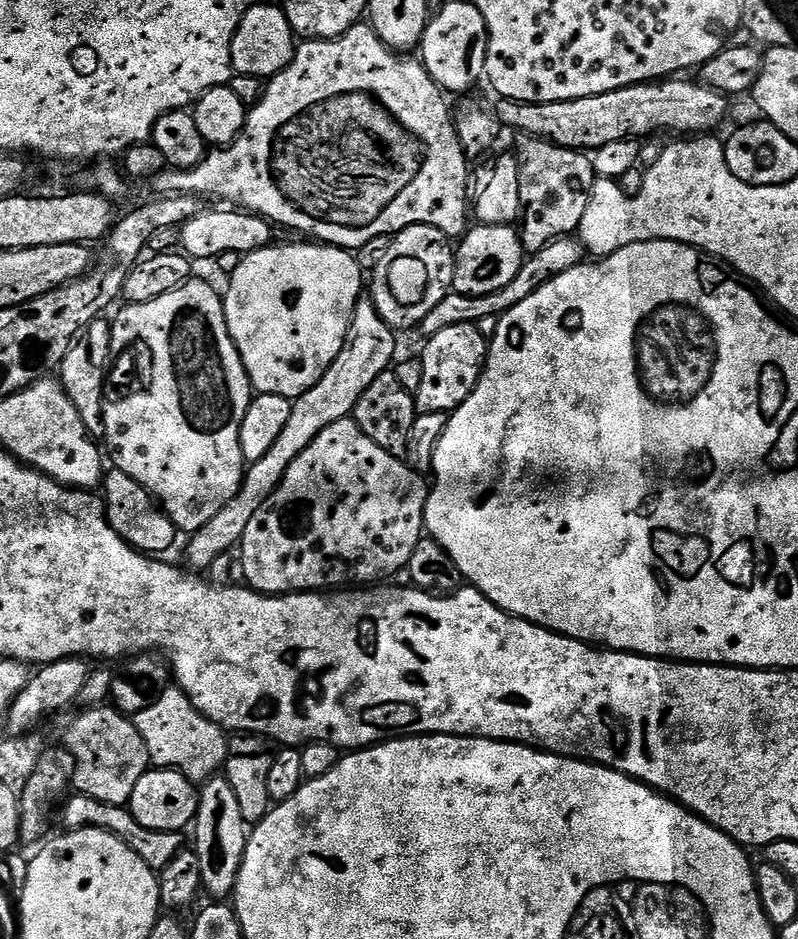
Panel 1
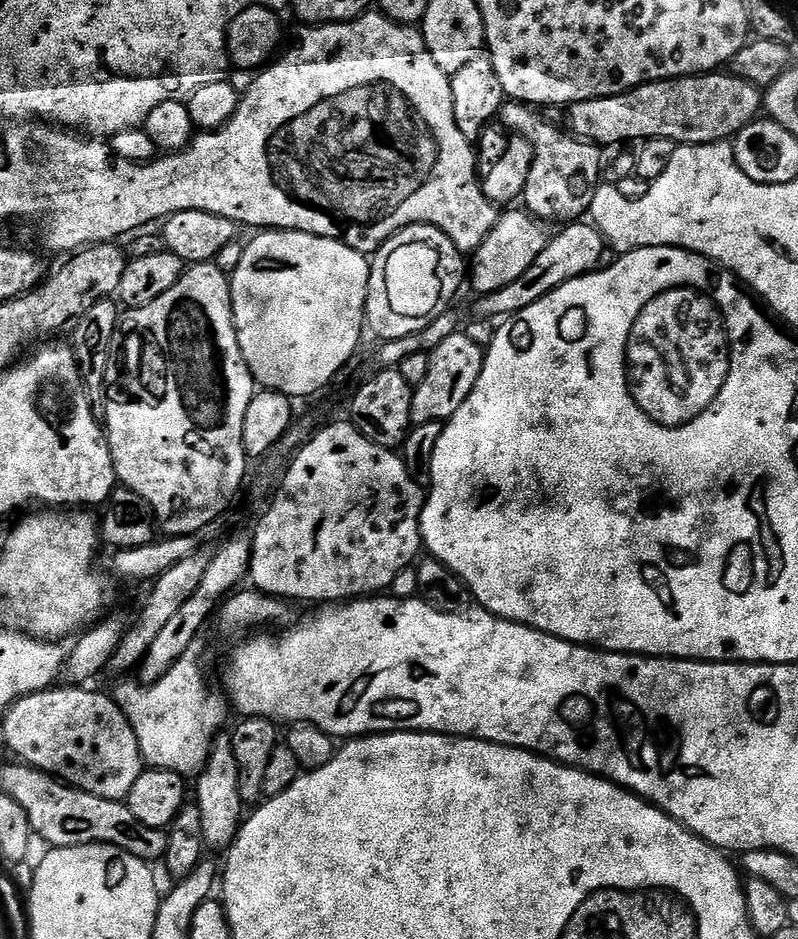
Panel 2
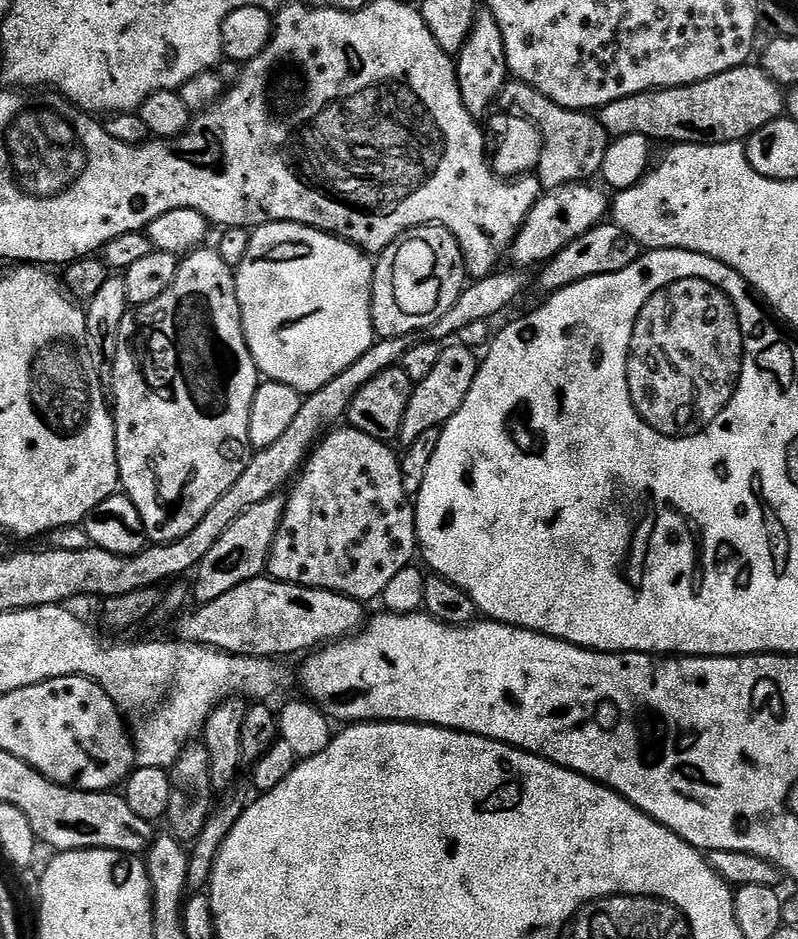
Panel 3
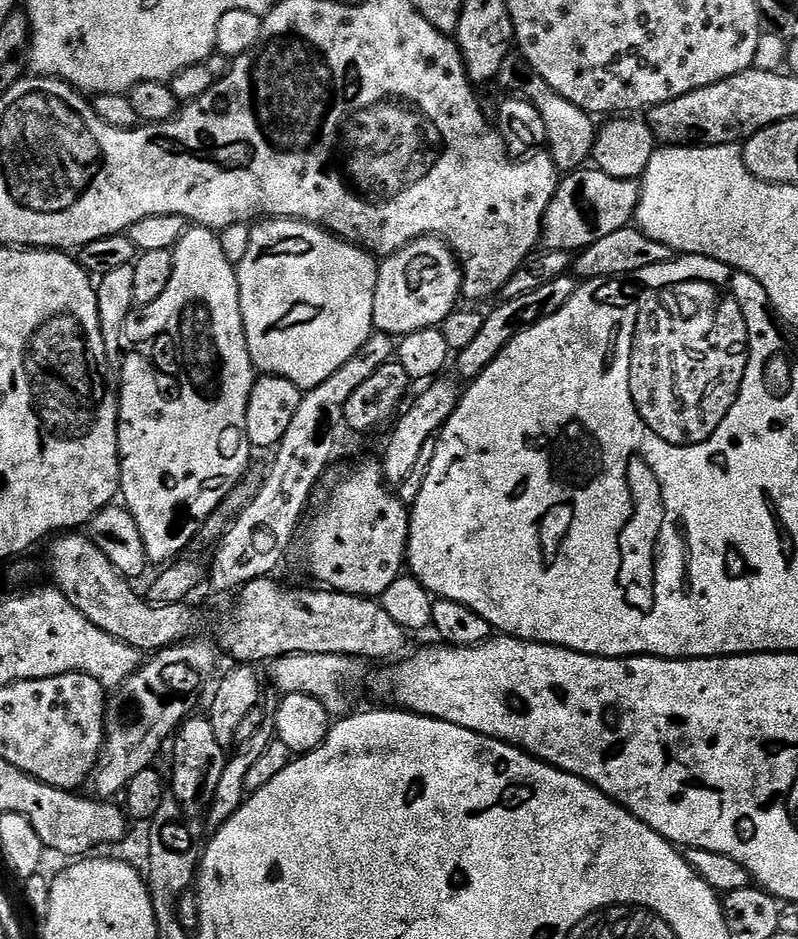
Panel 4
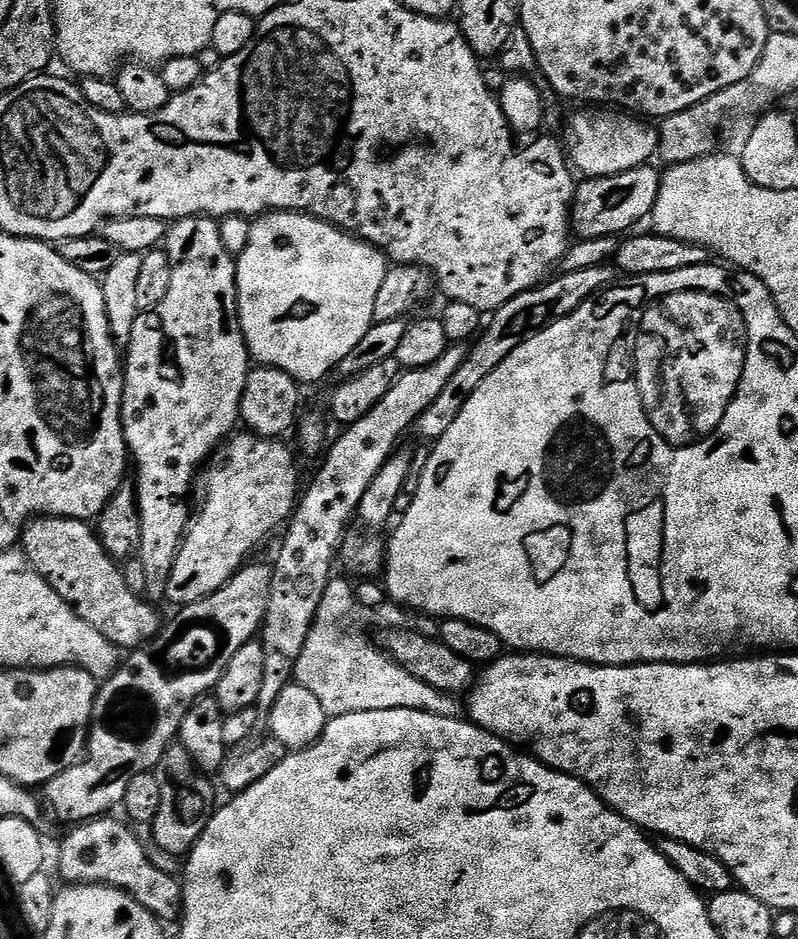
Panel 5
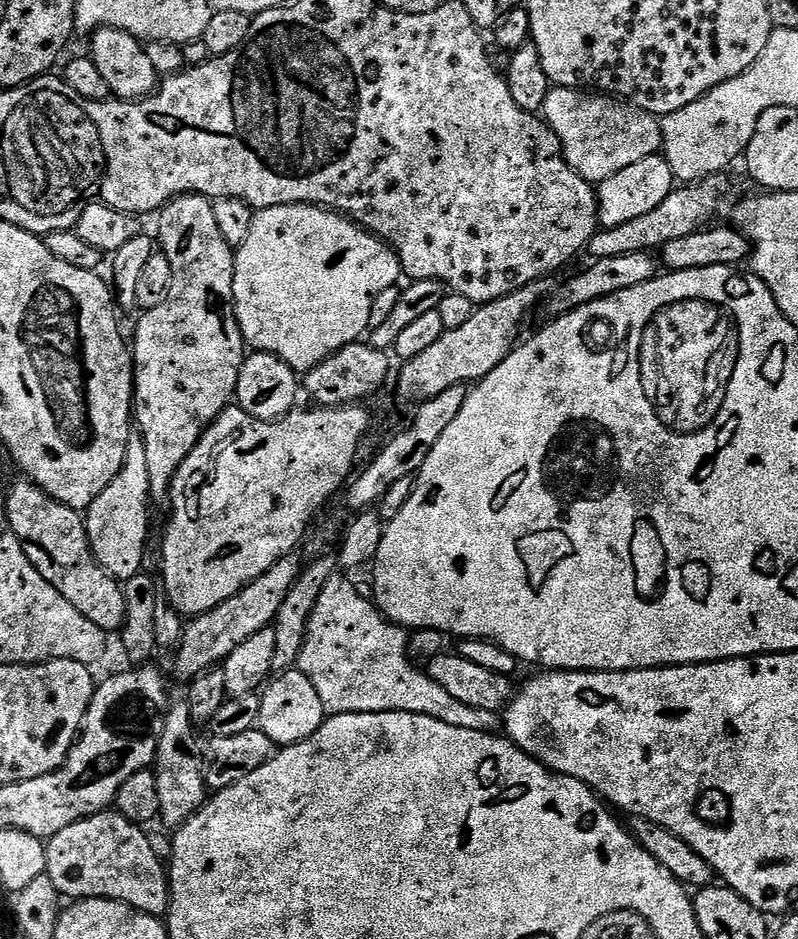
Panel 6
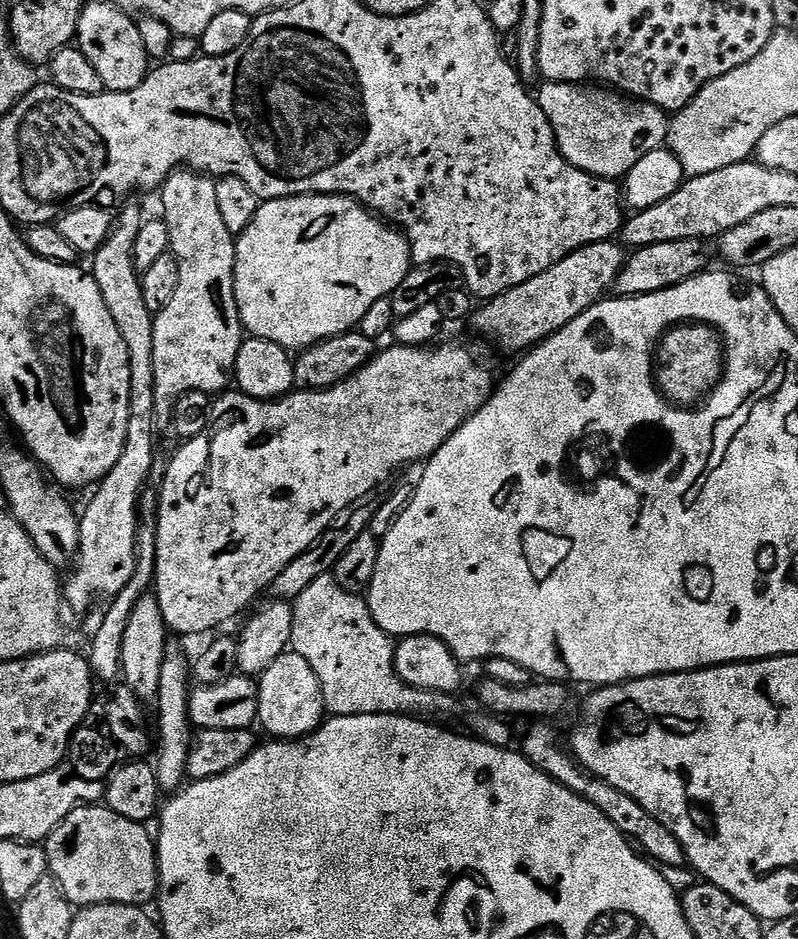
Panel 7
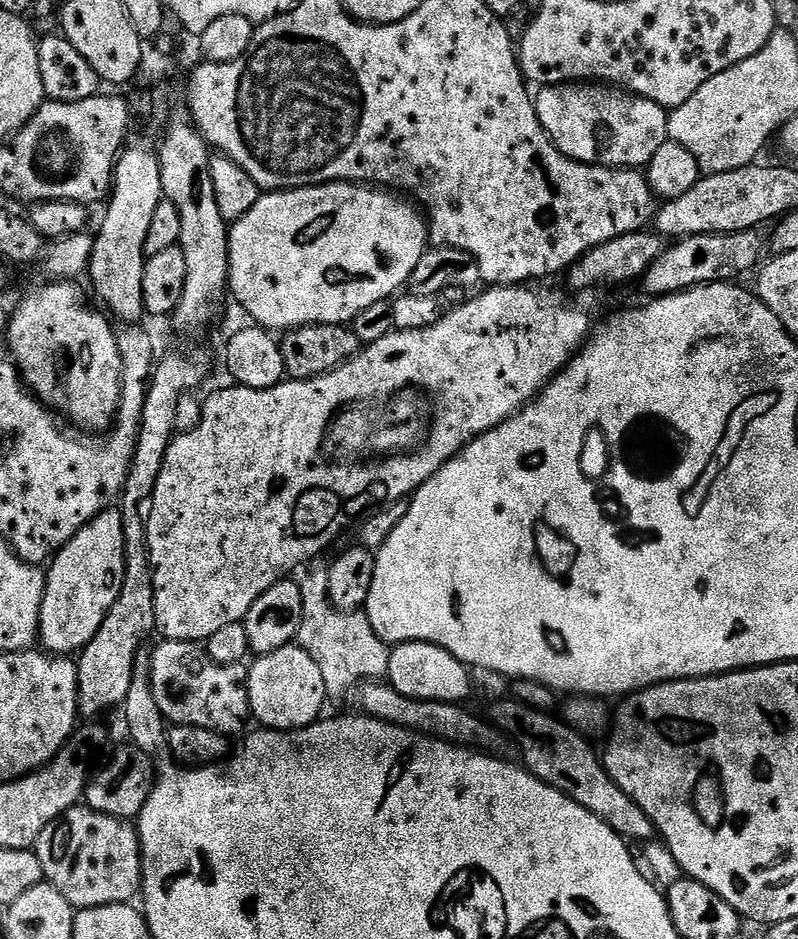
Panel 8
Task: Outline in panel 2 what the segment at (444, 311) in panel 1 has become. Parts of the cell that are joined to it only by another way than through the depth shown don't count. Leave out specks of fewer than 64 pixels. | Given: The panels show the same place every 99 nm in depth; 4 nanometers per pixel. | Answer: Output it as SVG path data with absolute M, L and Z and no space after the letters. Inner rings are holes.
M568 222L563 225L564 229L557 231L552 241L530 262L530 267L525 270L510 286L502 286L502 290L483 293L476 304L476 312L480 316L500 316L507 318L516 312L526 310L526 306L534 306L538 298L546 298L558 286L570 282L579 276L585 276L587 272L595 272L605 263L604 252L606 245L604 236L596 225L591 222Z

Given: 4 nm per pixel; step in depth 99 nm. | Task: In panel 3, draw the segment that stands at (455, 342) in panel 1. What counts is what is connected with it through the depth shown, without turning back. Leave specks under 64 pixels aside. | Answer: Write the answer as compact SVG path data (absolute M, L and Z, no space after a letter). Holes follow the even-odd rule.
M448 348L441 351L438 362L432 373L421 384L412 389L412 397L406 406L406 414L402 418L402 430L398 437L401 445L407 446L415 442L426 430L441 429L452 415L466 402L466 394L470 394L470 386L476 377L478 356L468 348Z

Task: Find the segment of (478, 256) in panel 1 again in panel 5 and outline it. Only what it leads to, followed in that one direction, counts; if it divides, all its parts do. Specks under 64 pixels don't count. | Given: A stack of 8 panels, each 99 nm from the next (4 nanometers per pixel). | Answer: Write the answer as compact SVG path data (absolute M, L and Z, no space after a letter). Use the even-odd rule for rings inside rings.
M645 166L635 168L634 170L626 170L622 174L614 174L613 176L593 176L581 179L577 183L576 196L572 200L572 218L570 224L574 229L575 235L582 240L586 238L602 238L603 236L619 237L621 234L632 230L627 230L627 228L634 227L639 220L647 221L652 215L654 202L658 198L662 175L661 169L658 170L652 167Z

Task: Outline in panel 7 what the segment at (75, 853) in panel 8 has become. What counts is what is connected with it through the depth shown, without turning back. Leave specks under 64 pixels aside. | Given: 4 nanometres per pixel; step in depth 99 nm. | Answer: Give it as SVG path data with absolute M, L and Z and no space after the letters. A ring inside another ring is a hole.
M81 806L63 820L57 828L50 833L46 841L46 851L48 854L48 871L51 879L59 884L64 891L64 896L73 906L80 908L91 908L93 904L130 904L133 906L148 906L148 903L155 901L160 887L160 868L156 865L156 846L153 833L147 832L144 824L134 822L130 818L122 818L122 814L114 814L107 806Z

